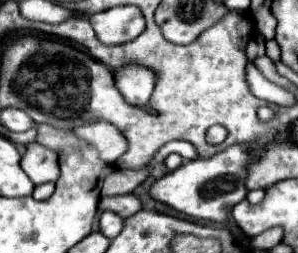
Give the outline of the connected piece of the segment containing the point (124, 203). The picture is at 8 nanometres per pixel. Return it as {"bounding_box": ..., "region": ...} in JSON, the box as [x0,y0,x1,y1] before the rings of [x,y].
{"bounding_box":[99,194,141,218],"region":[[[125,194],[125,196],[101,196],[101,200],[99,200],[99,210],[111,210],[111,212],[115,212],[115,214],[119,214],[121,218],[127,218],[127,216],[131,216],[131,214],[135,214],[135,212],[139,212],[141,210],[141,202],[139,202],[139,198],[137,196],[133,196],[133,194]]]}

